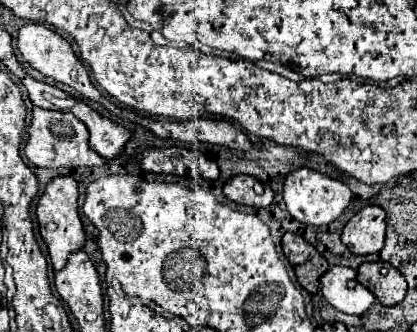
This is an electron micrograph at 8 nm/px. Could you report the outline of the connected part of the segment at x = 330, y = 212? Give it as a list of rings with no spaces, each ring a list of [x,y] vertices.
[[[300,167],[300,169],[290,171],[284,181],[282,193],[284,193],[284,203],[290,211],[290,215],[304,225],[316,225],[316,227],[328,225],[334,219],[338,219],[340,213],[348,207],[348,203],[352,199],[352,191],[348,189],[348,185],[344,185],[342,181],[332,179],[324,173],[308,169],[308,167]]]

